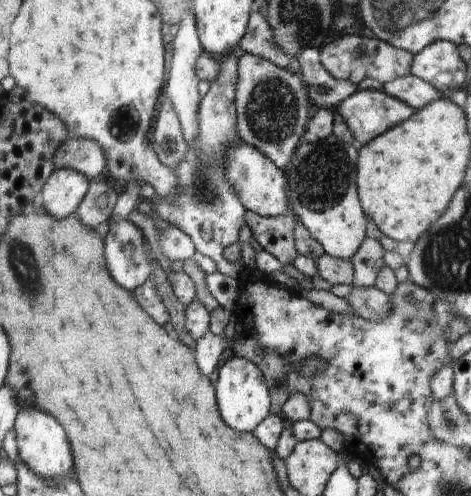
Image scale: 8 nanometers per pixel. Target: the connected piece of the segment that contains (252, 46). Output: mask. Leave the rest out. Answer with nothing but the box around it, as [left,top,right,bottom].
[239,6,294,68]

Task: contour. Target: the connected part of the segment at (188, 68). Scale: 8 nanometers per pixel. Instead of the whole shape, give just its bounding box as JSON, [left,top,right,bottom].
[165,9,204,144]

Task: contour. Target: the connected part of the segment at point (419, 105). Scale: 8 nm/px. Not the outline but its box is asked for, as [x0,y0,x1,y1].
[383,74,448,110]

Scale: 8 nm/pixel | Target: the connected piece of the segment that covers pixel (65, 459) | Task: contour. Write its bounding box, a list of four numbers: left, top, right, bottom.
[14,406,72,480]

